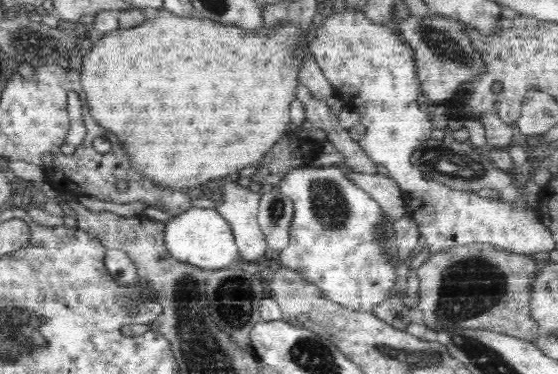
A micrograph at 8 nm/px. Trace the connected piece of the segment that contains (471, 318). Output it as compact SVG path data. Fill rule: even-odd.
M486 245L444 250L417 269L420 282L416 310L422 312L427 330L488 330L533 342L537 326L530 322L528 296L534 272L537 269L532 254L514 254Z

